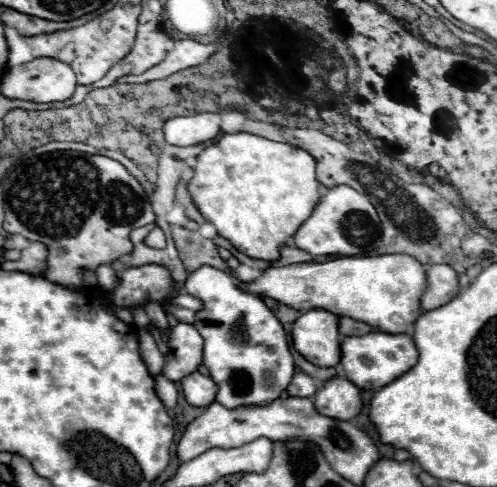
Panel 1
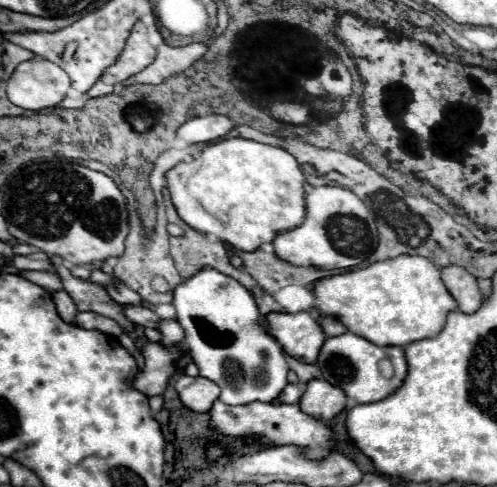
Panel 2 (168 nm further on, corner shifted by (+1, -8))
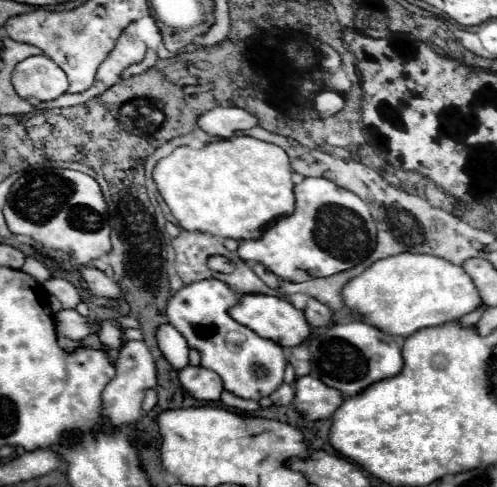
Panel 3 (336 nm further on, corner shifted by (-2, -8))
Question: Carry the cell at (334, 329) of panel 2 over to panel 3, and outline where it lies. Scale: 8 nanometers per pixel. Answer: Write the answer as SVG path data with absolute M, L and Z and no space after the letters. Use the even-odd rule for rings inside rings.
M309 298L307 300L307 306L305 306L303 314L305 314L305 320L309 322L309 326L313 326L313 328L331 326L331 314L333 312L325 304L317 302L315 298Z

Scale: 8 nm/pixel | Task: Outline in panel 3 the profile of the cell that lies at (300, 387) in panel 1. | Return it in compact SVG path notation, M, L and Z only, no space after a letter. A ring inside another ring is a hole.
M281 384L275 392L269 394L269 400L271 400L275 406L287 406L287 404L293 402L293 396L295 396L293 386L289 386L289 384Z

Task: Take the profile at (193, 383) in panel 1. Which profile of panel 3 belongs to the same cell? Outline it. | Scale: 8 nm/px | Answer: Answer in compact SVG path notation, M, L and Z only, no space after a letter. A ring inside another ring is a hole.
M185 366L179 370L179 380L183 388L195 396L197 400L217 402L223 392L223 380L219 374L203 368L203 366Z

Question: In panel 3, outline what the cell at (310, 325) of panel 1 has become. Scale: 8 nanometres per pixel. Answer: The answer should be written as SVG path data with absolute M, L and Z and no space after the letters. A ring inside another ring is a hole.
M243 294L239 298L239 302L235 306L229 308L229 316L251 328L255 334L259 334L261 338L273 340L275 344L283 346L283 348L291 348L291 346L299 346L309 334L311 334L311 326L307 324L305 316L301 310L295 310L295 306L291 302L287 302L285 298L279 296L267 296L267 294Z

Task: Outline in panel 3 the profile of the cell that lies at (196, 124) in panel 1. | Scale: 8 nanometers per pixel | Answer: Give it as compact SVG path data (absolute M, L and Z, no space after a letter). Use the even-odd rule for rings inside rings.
M217 106L199 118L199 128L219 138L231 138L235 132L249 130L257 124L259 120L255 114L237 106Z

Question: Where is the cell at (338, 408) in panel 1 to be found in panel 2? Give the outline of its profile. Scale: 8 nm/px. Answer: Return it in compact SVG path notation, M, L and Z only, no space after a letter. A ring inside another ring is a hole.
M310 380L300 400L300 408L312 418L330 422L346 408L346 396L326 380Z

